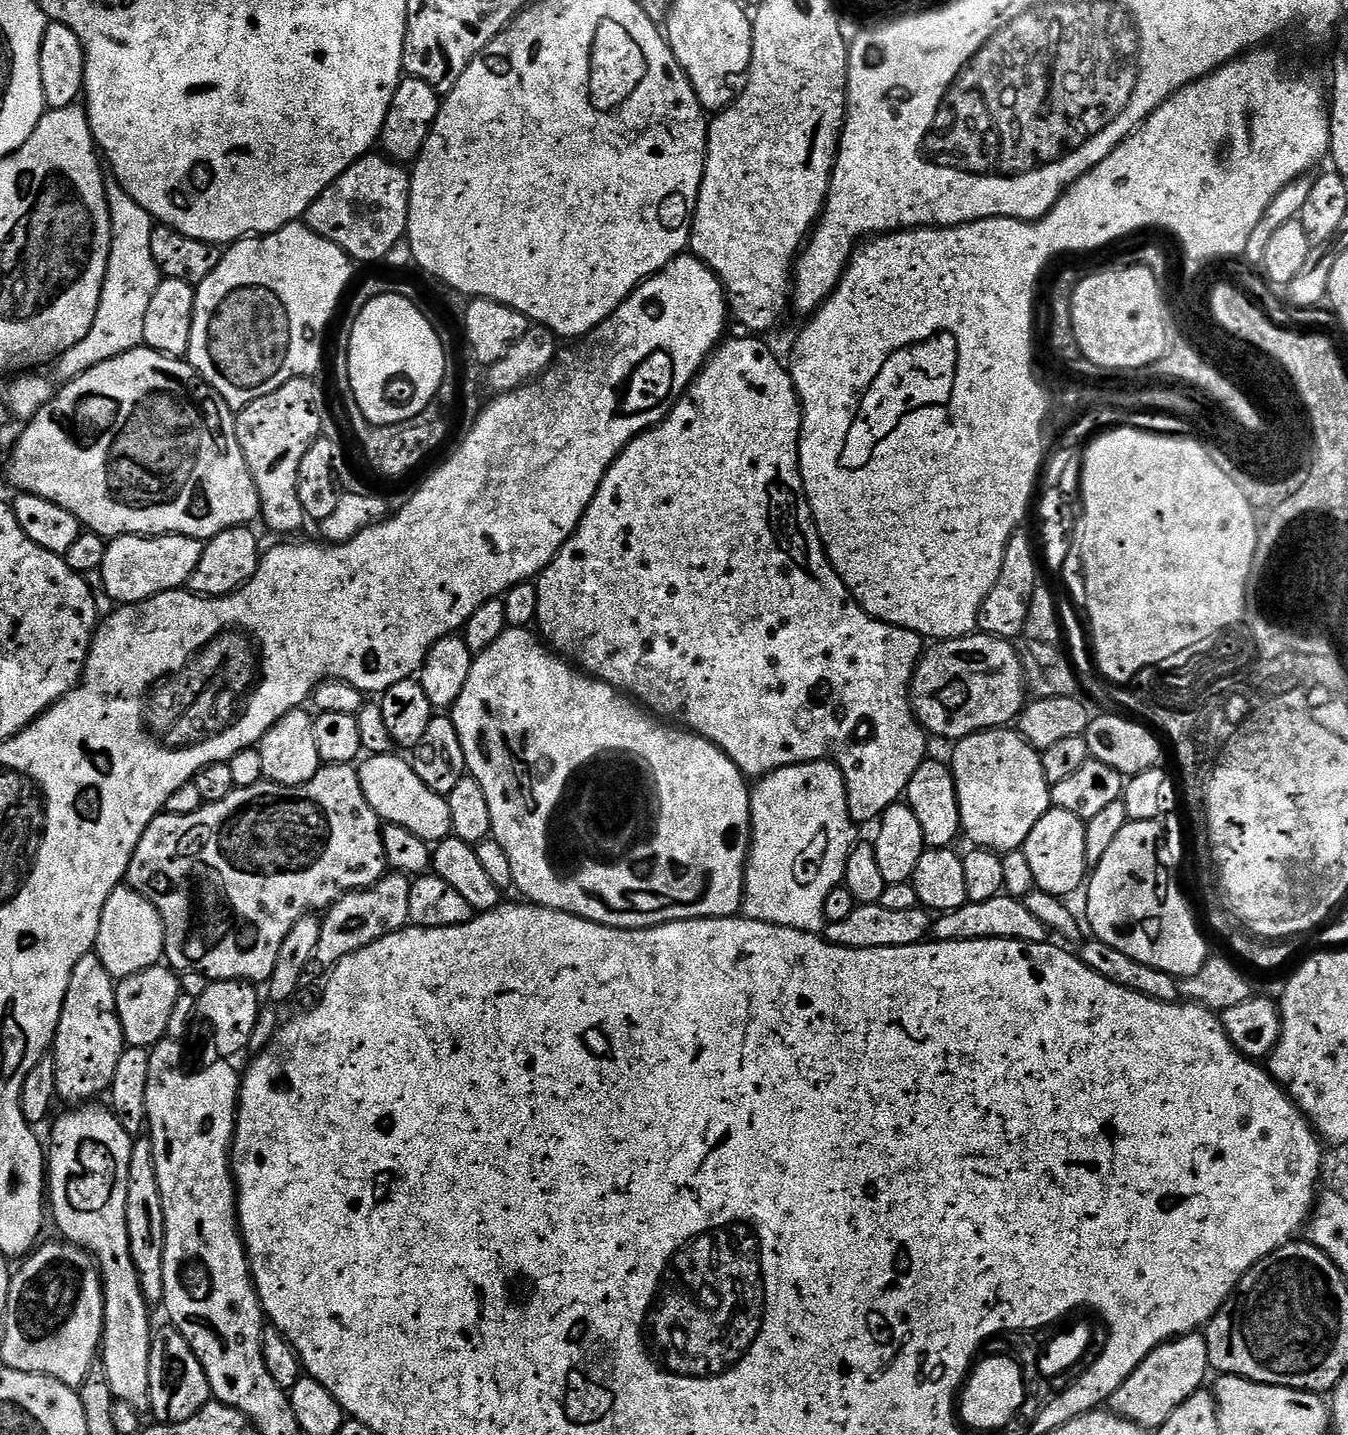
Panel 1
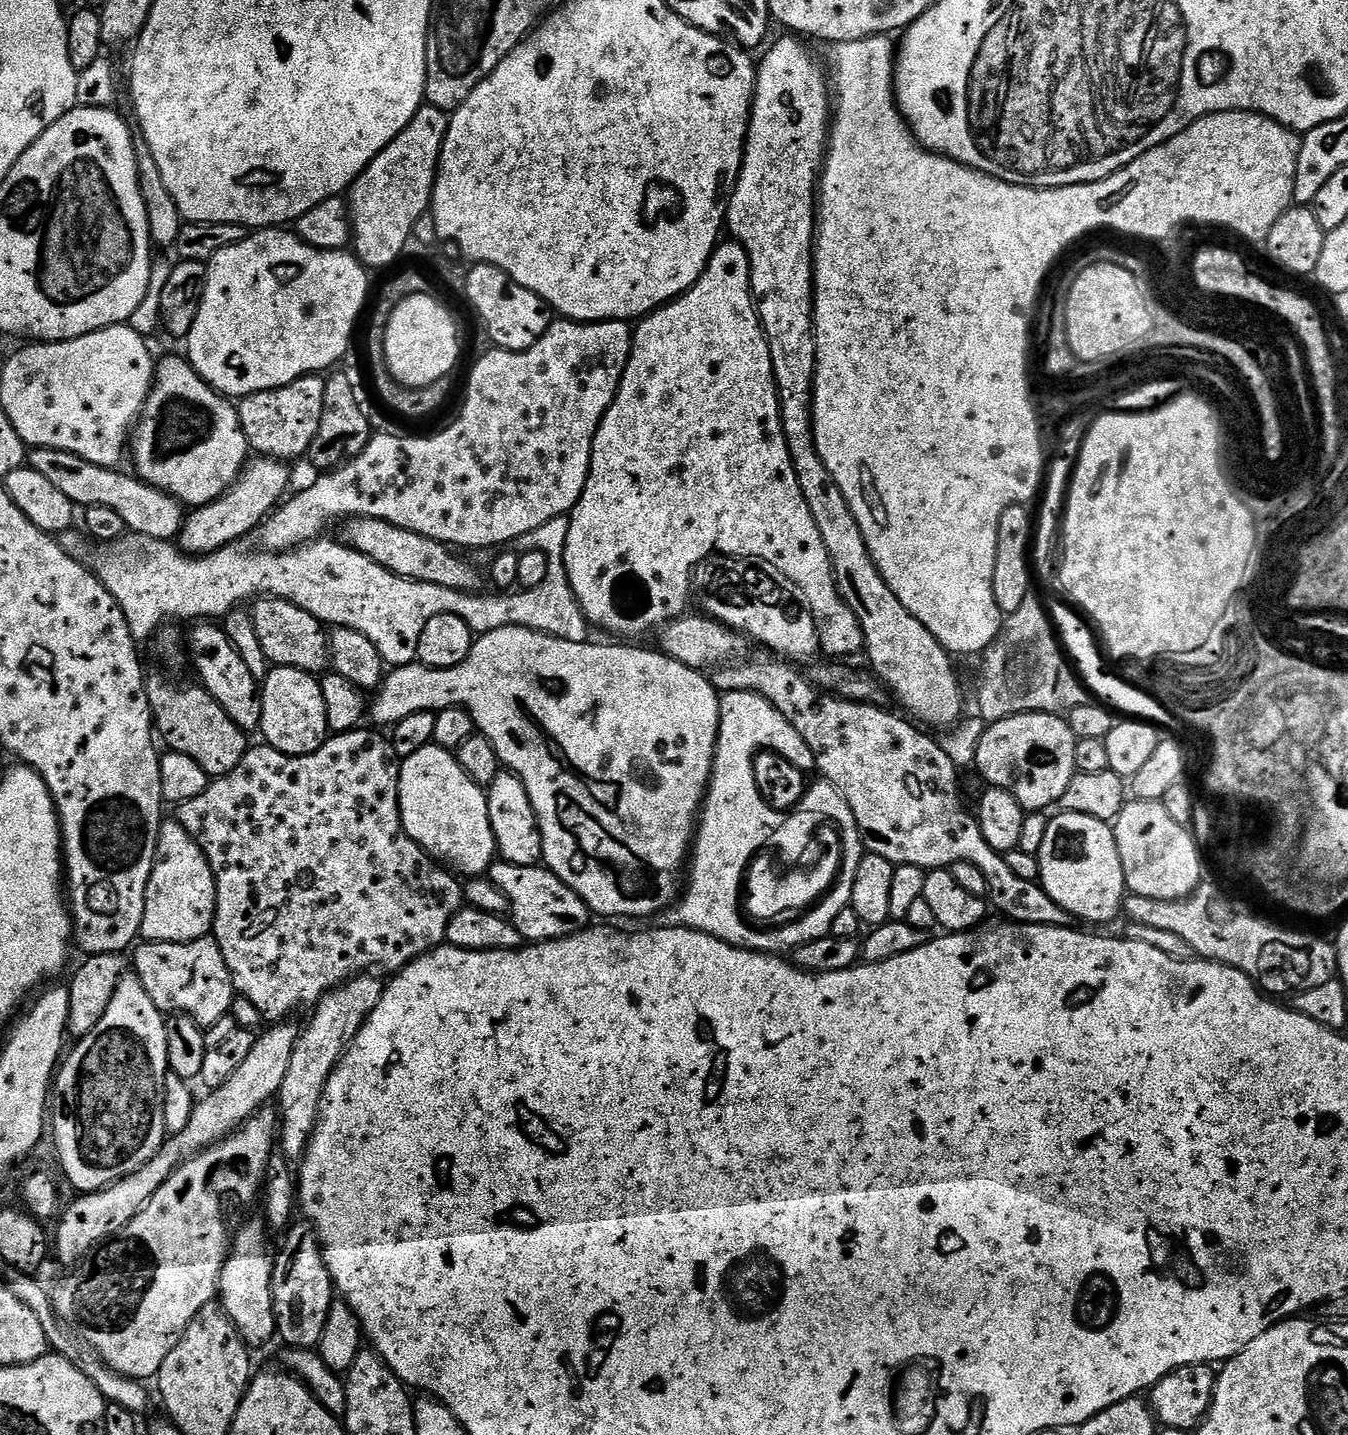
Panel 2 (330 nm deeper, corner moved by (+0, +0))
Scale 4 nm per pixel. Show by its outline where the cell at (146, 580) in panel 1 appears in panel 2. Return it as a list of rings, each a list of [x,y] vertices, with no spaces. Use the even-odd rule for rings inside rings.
[[[268,456],[249,459],[237,480],[217,500],[185,515],[184,527],[178,535],[179,551],[189,557],[202,557],[228,545],[235,545],[251,532],[253,535],[285,499],[289,491],[288,468],[285,461],[272,460]]]

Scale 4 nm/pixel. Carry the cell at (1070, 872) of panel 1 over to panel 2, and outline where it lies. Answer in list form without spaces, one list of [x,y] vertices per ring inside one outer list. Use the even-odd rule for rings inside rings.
[[[1063,810],[1057,811],[1057,816],[1054,815],[1049,819],[1046,826],[1046,838],[1042,838],[1042,846],[1038,855],[1040,862],[1040,875],[1038,877],[1039,883],[1046,890],[1046,894],[1050,898],[1054,898],[1054,902],[1058,906],[1062,906],[1062,910],[1072,913],[1073,917],[1080,918],[1080,916],[1093,916],[1096,920],[1112,920],[1125,907],[1126,904],[1126,885],[1124,883],[1124,871],[1122,870],[1122,862],[1118,854],[1118,846],[1116,845],[1116,834],[1113,825],[1106,820],[1099,820],[1098,818],[1090,818],[1090,814],[1074,814],[1073,812],[1066,812]]]

